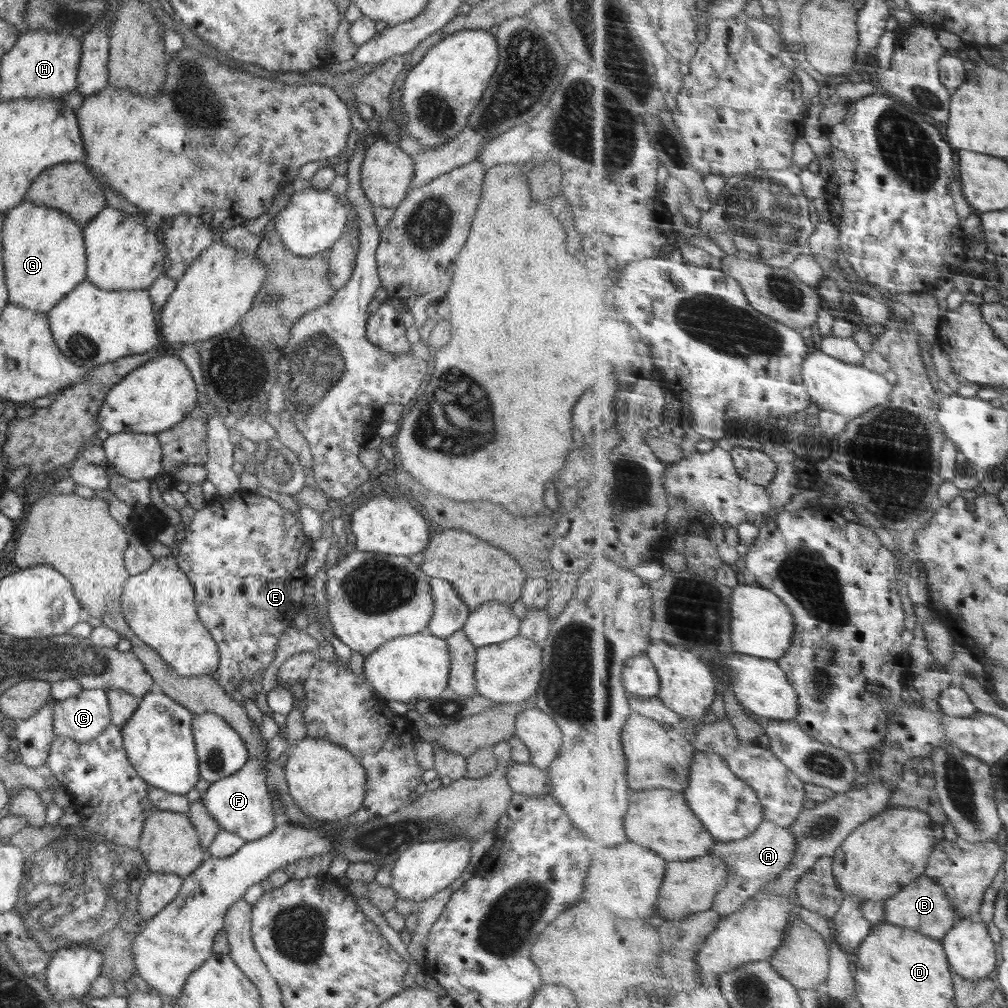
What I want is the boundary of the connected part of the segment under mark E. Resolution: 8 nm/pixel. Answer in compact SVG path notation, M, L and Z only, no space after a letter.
M238 490L232 497L218 497L200 508L185 528L186 538L178 550L180 570L194 585L198 619L217 644L219 665L212 675L226 692L239 688L242 680L251 681L274 660L282 633L292 624L303 607L303 588L311 575L306 570L311 545L303 532L300 512L290 513L277 500L257 493Z

